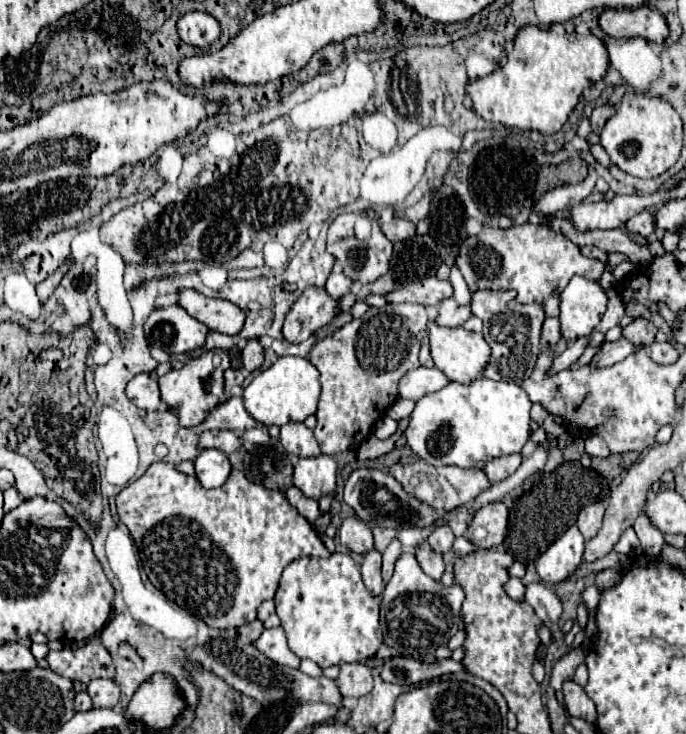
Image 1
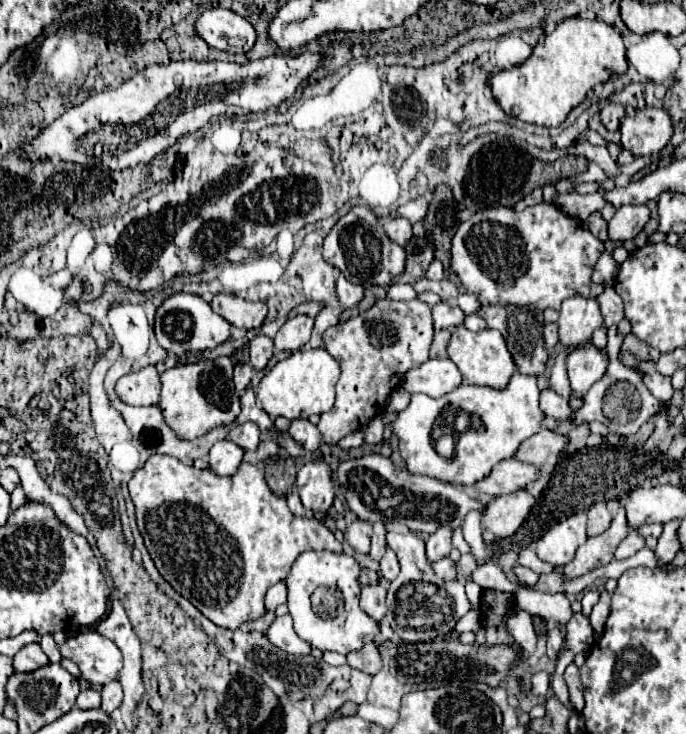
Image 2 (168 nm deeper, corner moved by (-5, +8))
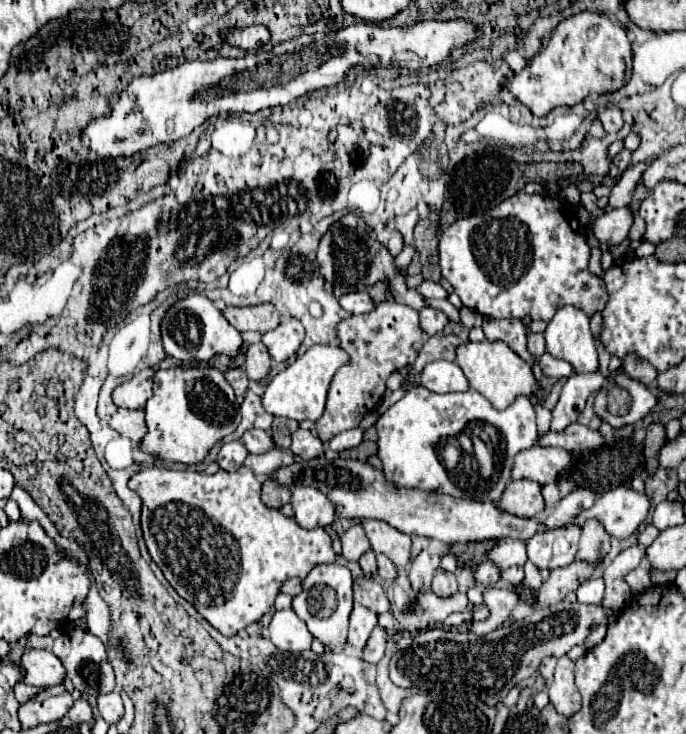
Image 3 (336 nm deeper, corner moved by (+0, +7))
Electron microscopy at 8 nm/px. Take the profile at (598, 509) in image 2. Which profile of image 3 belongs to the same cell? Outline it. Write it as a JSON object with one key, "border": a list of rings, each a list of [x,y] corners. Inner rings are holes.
{"border":[[[587,521],[587,525],[581,529],[577,559],[599,567],[603,557],[609,553],[609,539],[609,533],[603,529],[603,525],[599,525],[599,521]]]}

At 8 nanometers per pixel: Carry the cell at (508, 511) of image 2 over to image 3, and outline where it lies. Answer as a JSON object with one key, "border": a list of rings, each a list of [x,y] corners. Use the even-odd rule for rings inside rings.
{"border":[[[529,479],[511,481],[499,501],[499,507],[507,513],[515,513],[517,517],[535,517],[545,509],[541,487],[543,485]]]}

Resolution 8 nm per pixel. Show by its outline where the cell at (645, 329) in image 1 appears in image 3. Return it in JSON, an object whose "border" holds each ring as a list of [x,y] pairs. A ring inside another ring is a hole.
{"border":[[[627,355],[627,359],[623,361],[623,369],[625,369],[627,377],[631,377],[631,379],[643,383],[643,385],[655,383],[655,377],[657,377],[655,369],[647,361],[637,359],[635,355]]]}

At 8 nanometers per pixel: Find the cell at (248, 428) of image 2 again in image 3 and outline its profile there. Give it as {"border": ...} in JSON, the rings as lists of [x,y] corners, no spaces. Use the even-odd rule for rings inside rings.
{"border":[[[251,429],[251,431],[247,431],[243,437],[241,437],[241,441],[245,443],[245,447],[247,447],[247,451],[249,453],[267,453],[269,449],[273,449],[273,439],[271,439],[271,435],[269,433],[265,433],[263,429]]]}

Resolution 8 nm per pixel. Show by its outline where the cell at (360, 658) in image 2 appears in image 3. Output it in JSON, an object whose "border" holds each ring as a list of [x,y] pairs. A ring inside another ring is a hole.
{"border":[[[377,625],[377,627],[373,629],[373,633],[371,633],[371,637],[369,637],[365,649],[363,649],[363,661],[367,661],[367,663],[379,663],[381,657],[383,657],[383,653],[385,653],[387,639],[389,639],[387,631]]]}

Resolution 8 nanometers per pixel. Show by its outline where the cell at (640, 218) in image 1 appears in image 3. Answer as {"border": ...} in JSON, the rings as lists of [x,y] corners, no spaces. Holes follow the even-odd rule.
{"border":[[[627,207],[611,209],[609,213],[595,219],[593,233],[601,245],[617,245],[623,239],[627,239],[631,223],[633,223],[633,215]]]}

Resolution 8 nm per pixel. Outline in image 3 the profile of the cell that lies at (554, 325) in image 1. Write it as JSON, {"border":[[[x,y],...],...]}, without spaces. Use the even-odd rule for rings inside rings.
{"border":[[[529,333],[527,337],[527,349],[529,353],[537,359],[545,353],[545,341],[543,341],[543,335],[541,333]]]}

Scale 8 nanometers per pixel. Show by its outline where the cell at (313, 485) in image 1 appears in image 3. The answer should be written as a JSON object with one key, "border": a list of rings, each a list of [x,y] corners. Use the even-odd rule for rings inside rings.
{"border":[[[295,487],[291,505],[295,511],[295,521],[303,529],[315,529],[315,527],[327,527],[333,523],[335,509],[331,501],[311,487]]]}

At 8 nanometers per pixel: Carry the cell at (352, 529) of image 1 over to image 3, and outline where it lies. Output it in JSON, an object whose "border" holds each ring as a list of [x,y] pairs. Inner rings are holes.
{"border":[[[361,525],[349,527],[341,537],[341,543],[343,543],[343,557],[347,561],[359,561],[359,557],[371,549],[371,543],[363,533]]]}

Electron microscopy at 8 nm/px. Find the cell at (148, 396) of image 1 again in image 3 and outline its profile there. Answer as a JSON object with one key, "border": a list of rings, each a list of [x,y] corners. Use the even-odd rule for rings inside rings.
{"border":[[[143,369],[131,381],[115,387],[113,401],[123,409],[143,409],[147,399],[151,397],[151,385],[153,369]]]}

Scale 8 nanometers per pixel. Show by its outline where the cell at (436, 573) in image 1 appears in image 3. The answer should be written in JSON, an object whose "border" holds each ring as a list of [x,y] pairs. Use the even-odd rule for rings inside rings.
{"border":[[[437,569],[433,583],[431,583],[431,591],[439,597],[451,597],[457,593],[457,579],[453,573],[447,573],[443,569]]]}

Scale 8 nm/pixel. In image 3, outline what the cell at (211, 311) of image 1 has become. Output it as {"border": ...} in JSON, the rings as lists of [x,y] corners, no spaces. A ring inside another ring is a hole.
{"border":[[[261,303],[255,307],[227,307],[223,315],[241,333],[243,331],[267,333],[279,325],[279,313],[271,303]]]}

